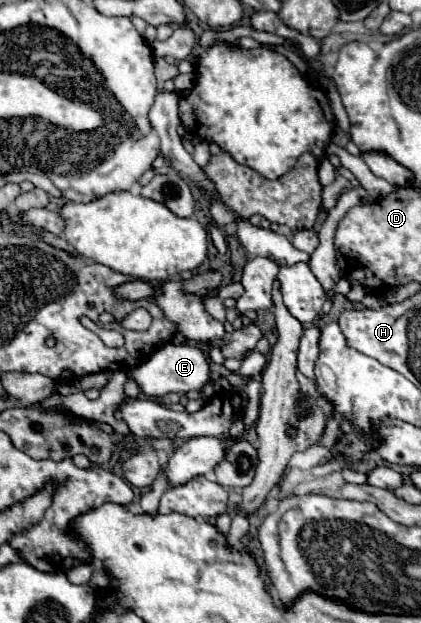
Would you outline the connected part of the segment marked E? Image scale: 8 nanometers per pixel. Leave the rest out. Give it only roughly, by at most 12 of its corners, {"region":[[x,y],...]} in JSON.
{"region":[[163,345],[127,371],[141,393],[201,389],[209,359],[189,345]]}

